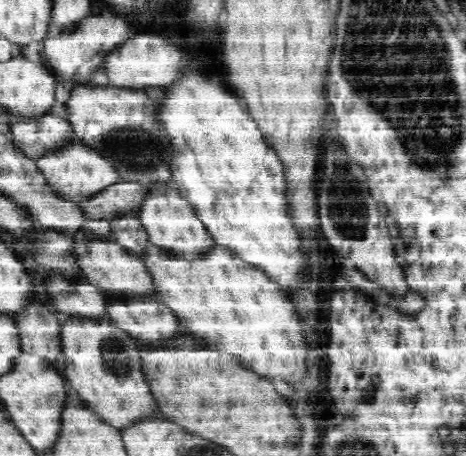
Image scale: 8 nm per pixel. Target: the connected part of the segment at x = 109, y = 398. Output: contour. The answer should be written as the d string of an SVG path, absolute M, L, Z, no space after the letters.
M86 317L68 318L62 324L62 343L65 366L64 377L70 382L70 389L78 393L79 399L98 414L106 423L115 428L130 428L146 417L157 416L156 399L149 388L149 381L142 372L142 351L136 348L136 339L107 319Z

